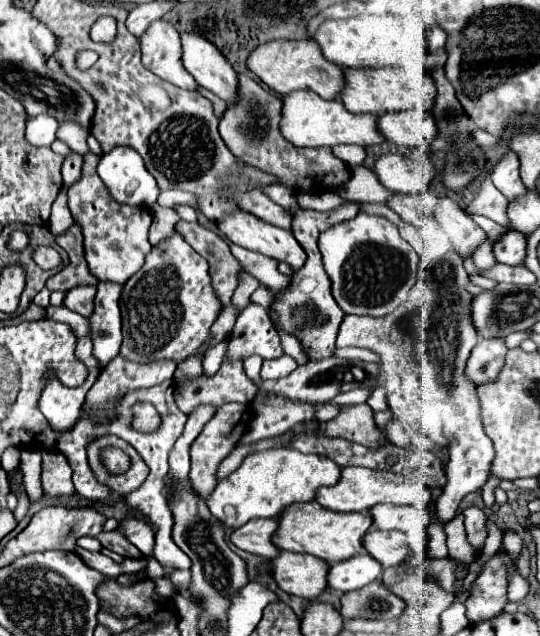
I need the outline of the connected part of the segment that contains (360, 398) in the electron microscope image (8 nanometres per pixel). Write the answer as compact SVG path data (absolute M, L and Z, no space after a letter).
M349 392L349 394L341 394L335 398L335 404L363 404L367 402L367 398L371 396L371 392Z

